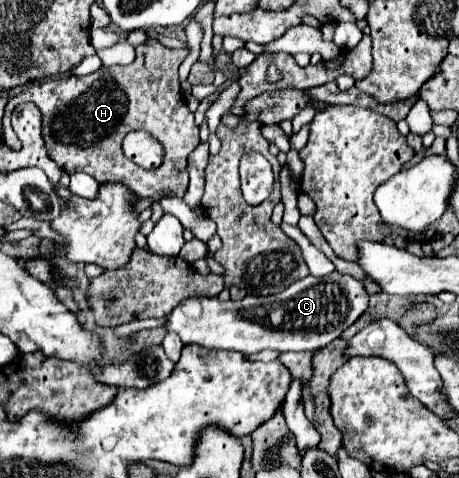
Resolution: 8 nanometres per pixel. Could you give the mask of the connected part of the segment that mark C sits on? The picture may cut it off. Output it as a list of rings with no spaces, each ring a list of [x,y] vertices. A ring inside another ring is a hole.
[[[334,271],[326,277],[308,275],[300,281],[294,281],[282,293],[268,295],[268,297],[248,295],[242,301],[232,301],[228,295],[228,289],[224,289],[216,297],[190,297],[188,301],[182,301],[168,315],[168,325],[164,329],[176,331],[184,345],[198,343],[208,349],[230,349],[230,351],[240,351],[240,353],[258,353],[262,349],[276,349],[280,353],[314,351],[314,349],[322,349],[324,345],[340,337],[340,333],[348,329],[366,309],[368,309],[368,293],[364,289],[364,283],[350,275],[342,275]]]

